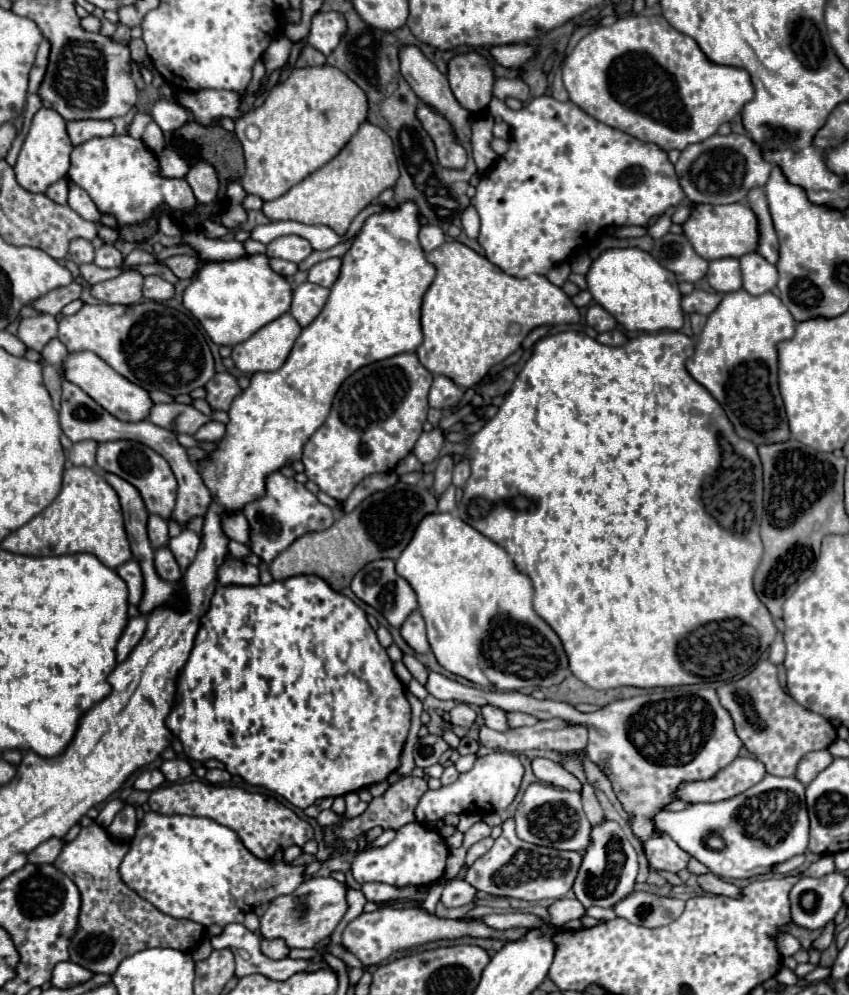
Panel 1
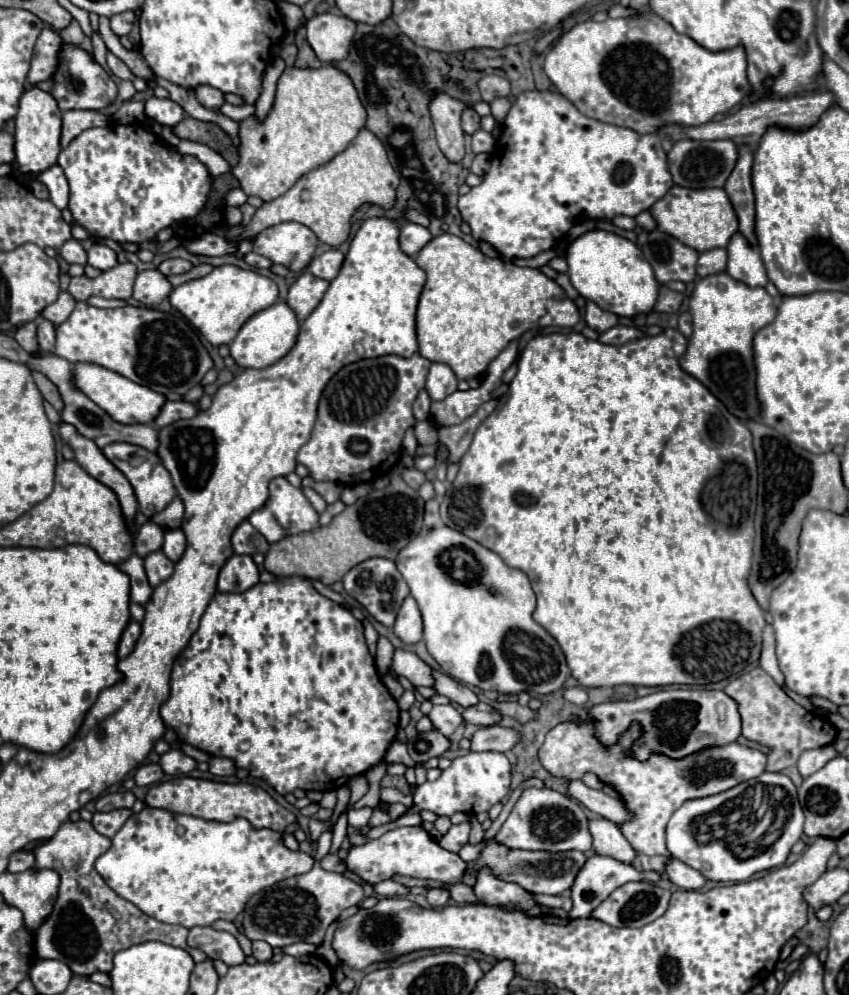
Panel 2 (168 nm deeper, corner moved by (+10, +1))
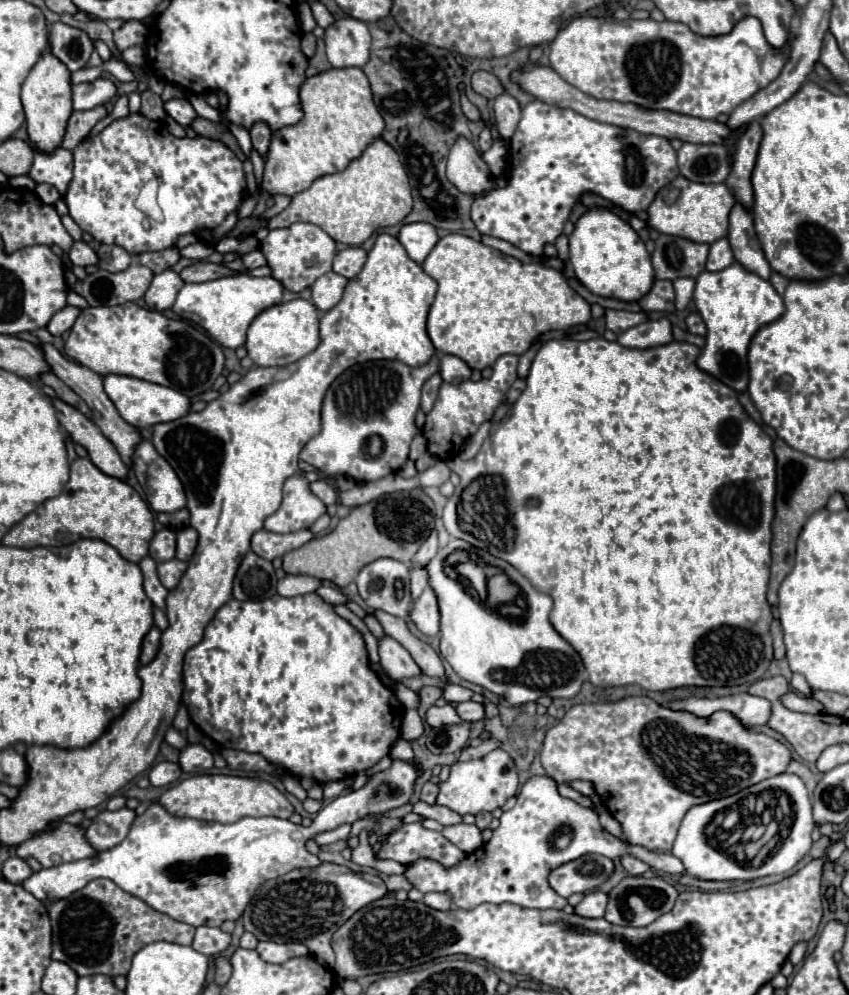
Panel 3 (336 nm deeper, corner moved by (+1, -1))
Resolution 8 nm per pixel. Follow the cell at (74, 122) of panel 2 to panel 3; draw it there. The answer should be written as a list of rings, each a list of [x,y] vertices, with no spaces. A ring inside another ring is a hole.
[[[97,106],[97,108],[87,110],[87,112],[73,112],[69,122],[67,122],[67,130],[65,130],[61,146],[67,150],[73,150],[77,144],[83,142],[83,138],[91,132],[91,128],[105,116],[107,116],[105,106]]]

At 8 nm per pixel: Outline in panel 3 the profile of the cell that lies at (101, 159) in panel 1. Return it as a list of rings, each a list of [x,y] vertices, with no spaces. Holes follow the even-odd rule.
[[[143,114],[113,120],[95,138],[81,142],[73,150],[73,160],[73,182],[63,196],[69,216],[97,242],[117,244],[133,256],[171,248],[183,234],[219,226],[239,208],[247,188],[243,162],[221,140],[177,138],[161,122],[151,122]],[[151,178],[159,180],[159,204],[165,220],[150,228],[148,218],[135,208],[135,198]]]

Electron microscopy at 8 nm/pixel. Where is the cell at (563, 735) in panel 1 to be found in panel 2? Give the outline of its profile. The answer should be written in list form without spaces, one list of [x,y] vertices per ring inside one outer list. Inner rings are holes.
[[[488,726],[478,728],[472,736],[472,748],[474,752],[482,750],[494,750],[494,752],[508,752],[522,740],[522,734],[514,728],[504,726]]]

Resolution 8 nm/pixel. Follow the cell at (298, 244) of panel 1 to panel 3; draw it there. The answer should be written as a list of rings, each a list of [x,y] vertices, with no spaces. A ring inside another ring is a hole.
[[[291,224],[287,228],[271,230],[269,236],[259,244],[259,250],[267,258],[267,266],[271,268],[271,276],[283,284],[283,288],[291,292],[301,292],[309,288],[319,276],[327,274],[333,264],[333,256],[337,252],[337,242],[323,232],[315,224]]]

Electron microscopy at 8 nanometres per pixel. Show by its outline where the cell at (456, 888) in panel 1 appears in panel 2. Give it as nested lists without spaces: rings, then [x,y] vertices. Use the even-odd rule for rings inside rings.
[[[438,888],[438,890],[428,890],[428,896],[426,896],[428,904],[432,908],[442,908],[446,906],[446,902],[450,900],[450,892],[446,888]]]

